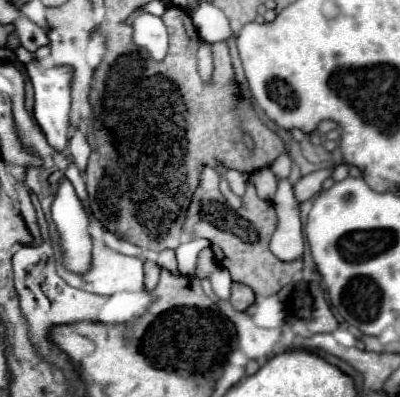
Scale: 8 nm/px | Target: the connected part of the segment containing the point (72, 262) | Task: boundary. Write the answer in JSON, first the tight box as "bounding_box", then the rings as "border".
{"bounding_box":[51,180,91,274],"border":[[[63,180],[55,202],[51,206],[53,222],[61,234],[61,246],[65,252],[65,266],[71,272],[83,274],[91,262],[91,228],[85,210],[69,180]]]}

